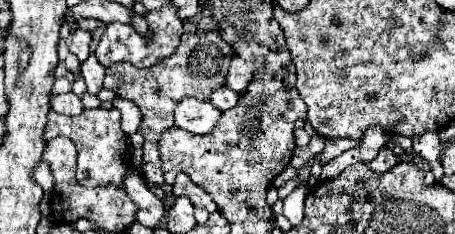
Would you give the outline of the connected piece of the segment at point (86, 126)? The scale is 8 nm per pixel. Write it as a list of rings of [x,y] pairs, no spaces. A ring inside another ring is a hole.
[[[96,108],[84,110],[78,116],[60,116],[56,112],[48,114],[48,126],[44,132],[46,140],[56,136],[68,136],[78,148],[78,182],[82,186],[106,186],[114,182],[116,186],[124,186],[122,178],[128,172],[128,136],[120,128],[120,112],[116,108]]]

